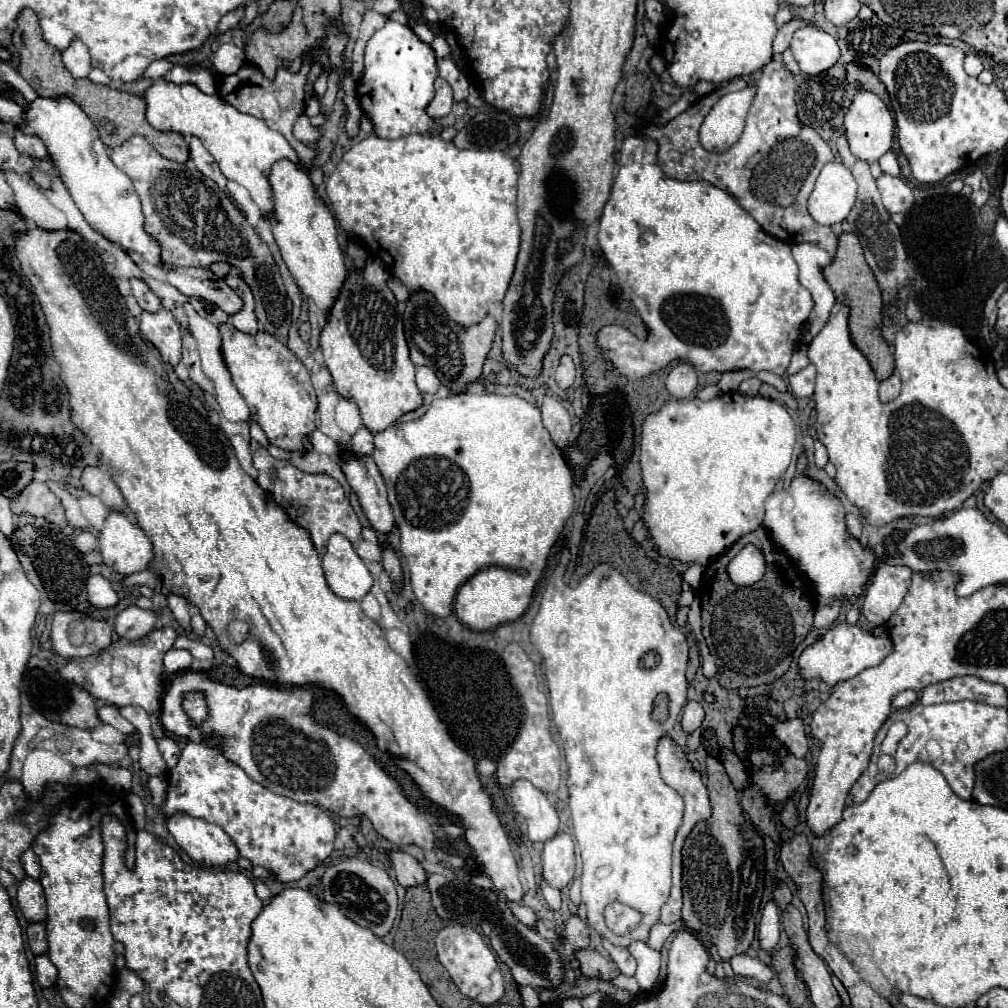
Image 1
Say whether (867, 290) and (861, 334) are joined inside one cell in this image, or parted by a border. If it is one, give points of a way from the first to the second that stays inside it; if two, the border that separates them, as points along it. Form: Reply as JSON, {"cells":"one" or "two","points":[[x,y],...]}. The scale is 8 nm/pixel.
{"cells":"one","points":[[863,321]]}

